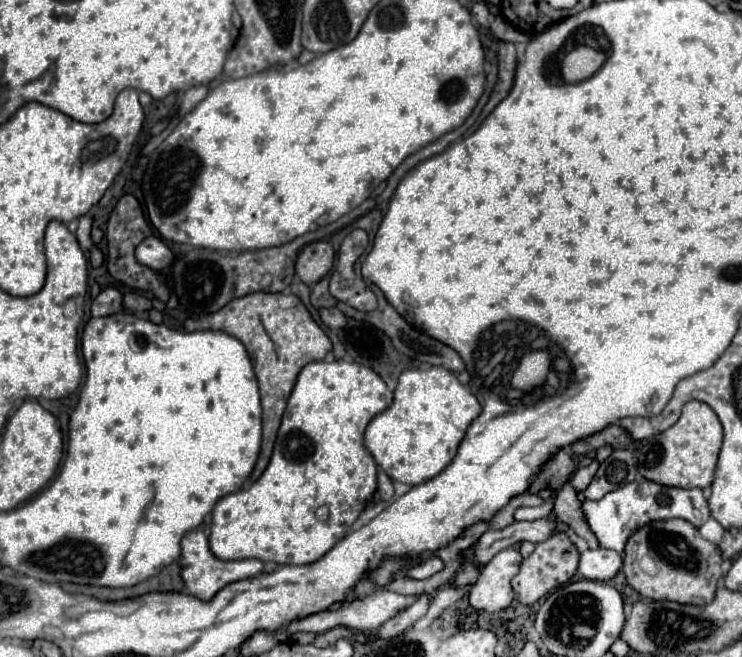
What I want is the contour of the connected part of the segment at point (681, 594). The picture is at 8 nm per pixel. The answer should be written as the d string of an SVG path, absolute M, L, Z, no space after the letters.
M683 519L655 521L633 533L625 547L623 573L627 583L653 601L675 601L683 605L707 605L715 599L717 583L723 579L721 549L703 539L701 533Z

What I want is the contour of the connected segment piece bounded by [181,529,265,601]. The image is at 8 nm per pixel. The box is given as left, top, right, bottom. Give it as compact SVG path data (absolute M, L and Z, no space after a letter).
M201 529L189 531L181 541L181 577L183 577L189 593L203 599L203 601L211 599L227 583L247 579L247 577L255 577L255 575L261 575L263 571L265 571L265 565L259 559L241 559L241 561L221 561L221 559L217 559L211 553L209 539Z

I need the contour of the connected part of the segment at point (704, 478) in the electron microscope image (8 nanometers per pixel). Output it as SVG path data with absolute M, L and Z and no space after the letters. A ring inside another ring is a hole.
M687 401L679 421L667 431L655 435L651 445L647 441L641 447L639 457L637 457L639 473L649 481L655 481L667 487L705 489L713 483L713 473L715 473L715 463L717 463L719 449L721 449L721 441L723 441L723 427L715 411L707 403Z

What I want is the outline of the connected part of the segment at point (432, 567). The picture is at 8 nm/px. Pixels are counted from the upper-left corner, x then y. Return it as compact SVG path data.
M423 553L417 561L421 561L421 565L409 571L409 575L415 577L415 579L427 579L433 573L437 573L437 571L443 569L443 561L437 559L437 557L433 557L433 553Z

